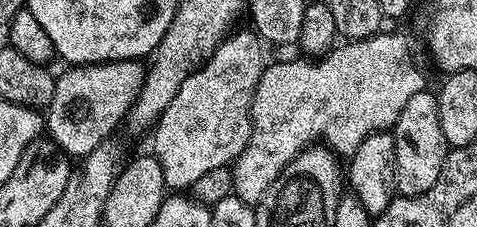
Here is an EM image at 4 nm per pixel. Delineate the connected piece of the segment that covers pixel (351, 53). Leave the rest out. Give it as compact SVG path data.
M379 33L371 35L369 39L355 39L341 45L327 51L317 61L301 57L286 59L271 67L270 64L263 66L250 110L250 139L232 164L234 194L246 203L258 204L272 181L276 181L282 170L315 141L321 140L327 148L332 149L335 156L353 155L358 146L375 131L393 128L400 117L400 109L408 105L412 93L427 86L425 77L414 68L410 60L410 43L402 35Z

